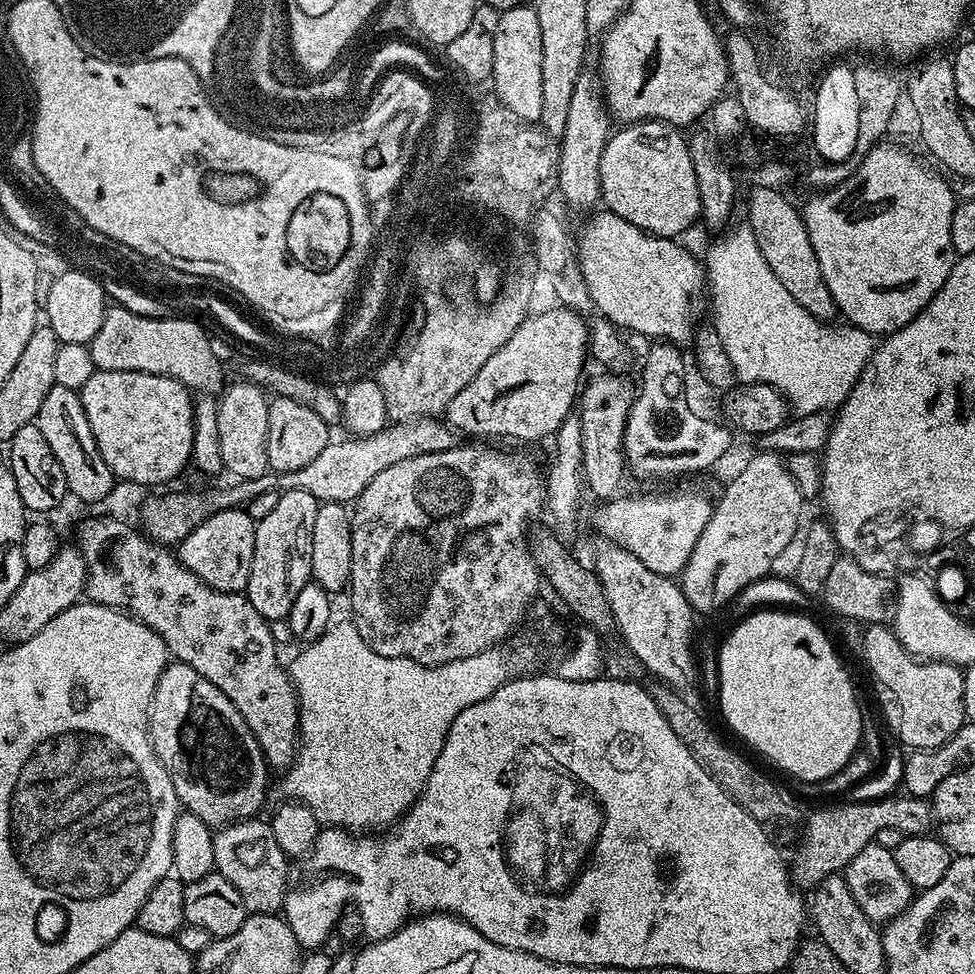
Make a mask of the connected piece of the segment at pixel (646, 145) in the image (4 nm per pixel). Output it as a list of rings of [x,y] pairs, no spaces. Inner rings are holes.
[[[639,120],[637,124],[626,124],[609,135],[602,150],[602,162],[598,166],[600,175],[600,198],[607,211],[626,218],[634,226],[651,236],[680,238],[680,235],[701,219],[698,178],[694,172],[694,162],[690,160],[690,150],[685,133],[675,124],[661,120]]]

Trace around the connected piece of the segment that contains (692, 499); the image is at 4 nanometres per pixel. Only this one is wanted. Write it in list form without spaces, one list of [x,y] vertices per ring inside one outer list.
[[[668,492],[665,496],[640,496],[637,500],[624,494],[602,507],[600,532],[605,541],[642,554],[650,570],[676,578],[683,572],[706,522],[710,522],[713,507],[713,501],[700,492]]]

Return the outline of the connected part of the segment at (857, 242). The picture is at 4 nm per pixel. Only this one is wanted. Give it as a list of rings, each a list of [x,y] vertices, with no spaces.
[[[877,144],[858,164],[856,172],[827,190],[817,191],[817,196],[802,205],[803,220],[839,315],[844,315],[851,327],[873,334],[897,332],[942,290],[958,259],[950,242],[950,218],[954,218],[958,196],[931,163],[923,164],[914,153],[896,144]]]

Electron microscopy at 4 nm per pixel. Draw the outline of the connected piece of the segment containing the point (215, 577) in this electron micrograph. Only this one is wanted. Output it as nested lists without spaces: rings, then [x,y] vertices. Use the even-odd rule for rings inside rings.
[[[223,508],[218,514],[206,518],[192,533],[181,540],[178,545],[178,558],[206,586],[223,592],[243,593],[250,582],[250,562],[254,562],[254,534],[256,533],[256,521],[250,518],[250,514],[244,508]]]

